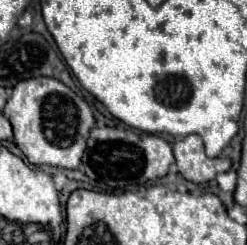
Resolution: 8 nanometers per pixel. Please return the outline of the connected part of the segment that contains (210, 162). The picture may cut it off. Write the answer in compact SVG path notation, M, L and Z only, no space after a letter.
M186 135L186 137L178 139L172 147L174 147L178 171L182 173L184 179L188 179L192 183L208 183L220 171L230 169L230 159L226 159L226 157L210 159L204 153L204 145L198 135Z

